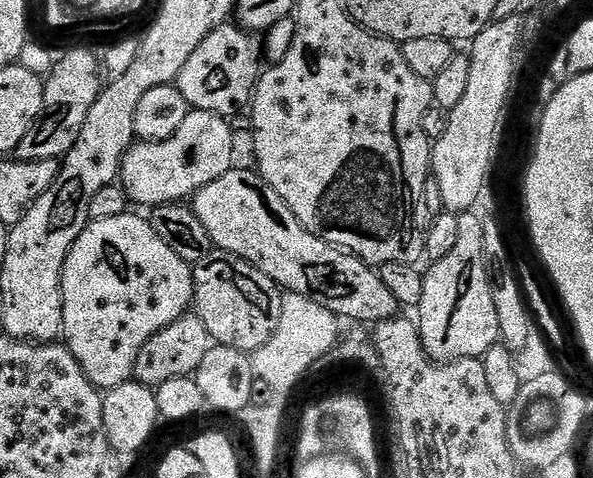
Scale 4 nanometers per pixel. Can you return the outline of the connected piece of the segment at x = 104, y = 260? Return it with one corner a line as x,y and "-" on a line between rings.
134,212
109,216
109,220
92,220
77,236
63,269
62,341
73,352
77,364
100,391
132,381
141,348
157,332
188,313
195,300
195,272
192,263
181,260
157,232
150,221

